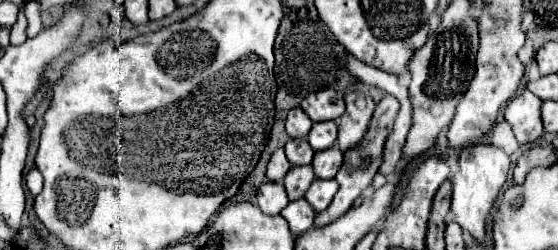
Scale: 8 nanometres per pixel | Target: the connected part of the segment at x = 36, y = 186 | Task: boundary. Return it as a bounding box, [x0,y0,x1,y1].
[26,168,42,196]

